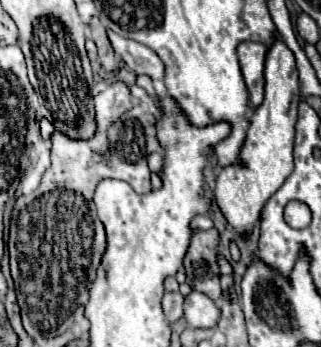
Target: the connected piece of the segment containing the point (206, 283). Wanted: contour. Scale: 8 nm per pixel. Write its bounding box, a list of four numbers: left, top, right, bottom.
[184,230,222,300]

